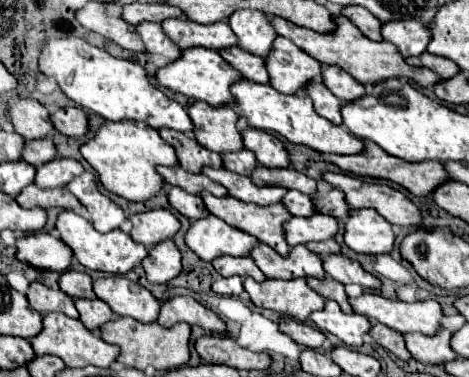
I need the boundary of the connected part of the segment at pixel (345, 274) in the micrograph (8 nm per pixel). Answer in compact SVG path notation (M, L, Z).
M325 256L323 258L323 268L325 272L335 278L341 284L359 284L365 290L379 290L381 280L361 268L359 262L349 260L345 256Z

